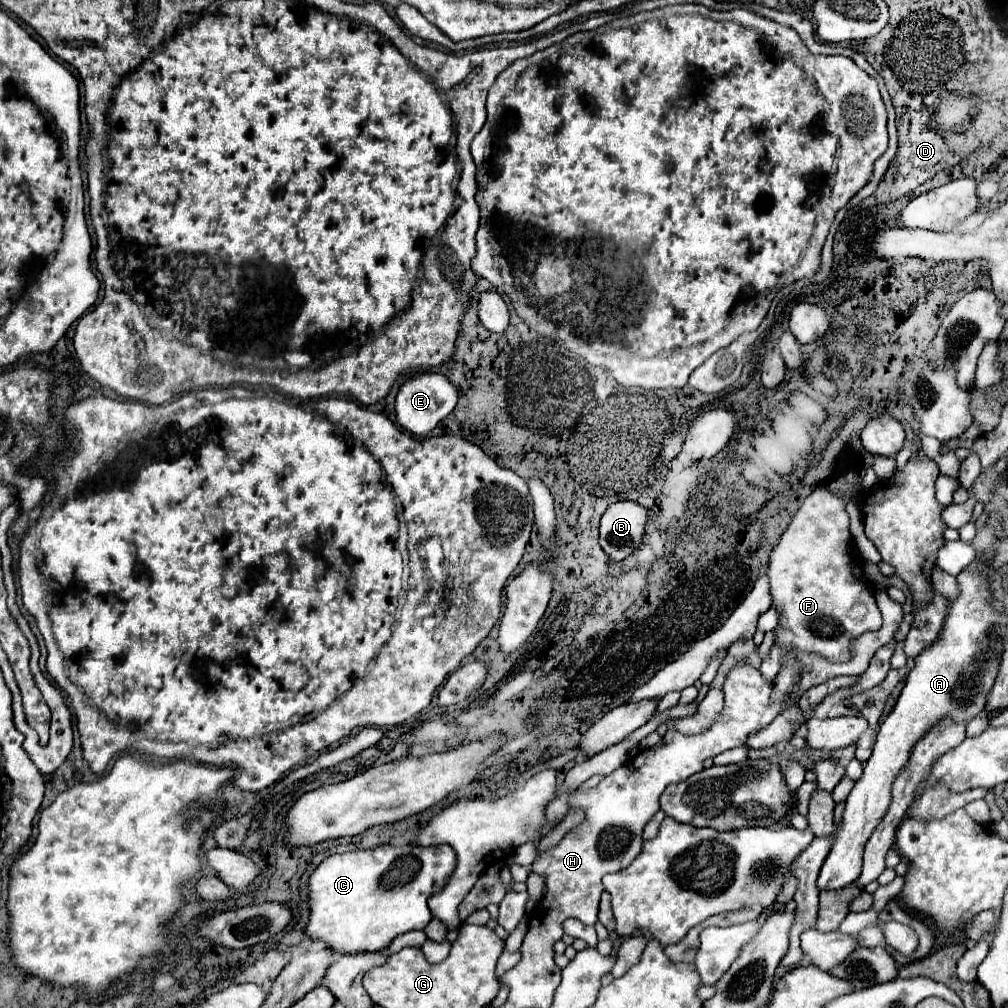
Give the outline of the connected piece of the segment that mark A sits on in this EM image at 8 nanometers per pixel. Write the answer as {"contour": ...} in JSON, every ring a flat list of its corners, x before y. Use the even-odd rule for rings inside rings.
{"contour":[[961,572,957,580,961,594,949,608,941,640,915,658,915,668,909,672,893,712,879,728,877,742,873,746,871,758,865,764,863,776,855,782,855,788,845,800,843,824,835,834,831,852,817,878,819,890,845,888,861,872,861,846,865,846,871,832,885,816,885,810,891,802,889,786,893,784,893,774,905,766,905,758,909,758,913,742,917,742,917,738,921,738,921,734,925,734,933,722,939,722,947,714,955,722,969,722,985,708,987,694,999,668,1005,620,989,602,991,594,983,576]]}

